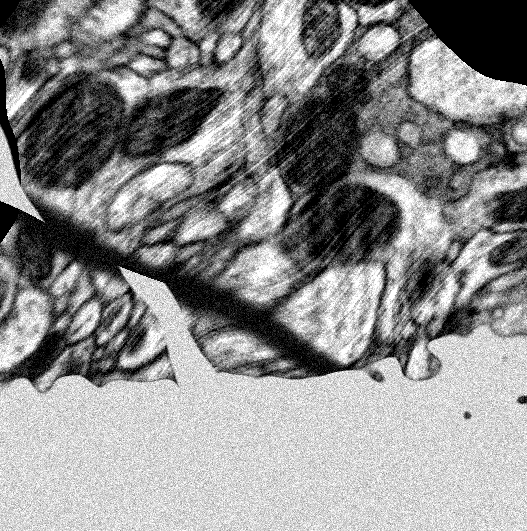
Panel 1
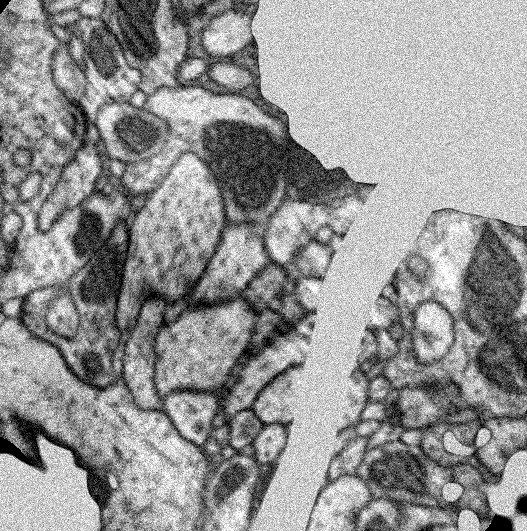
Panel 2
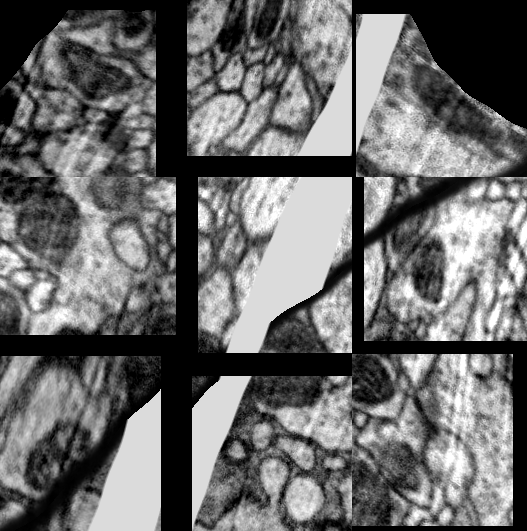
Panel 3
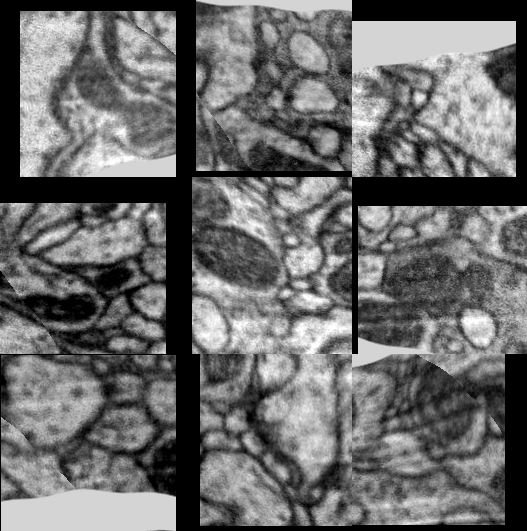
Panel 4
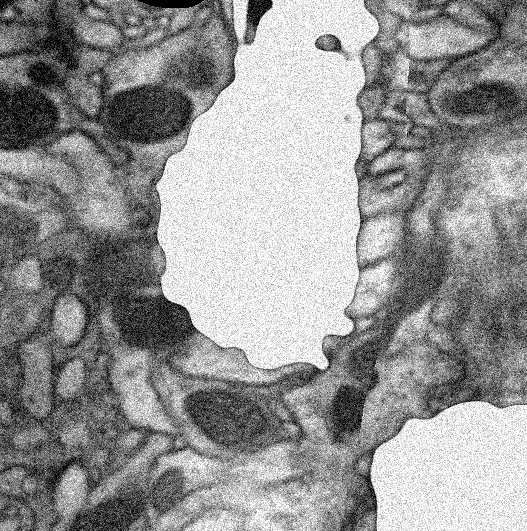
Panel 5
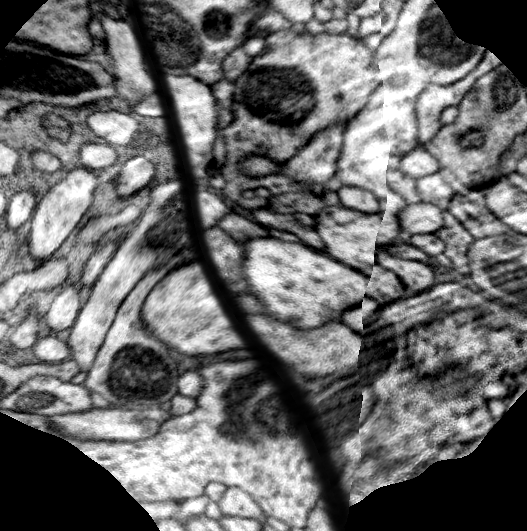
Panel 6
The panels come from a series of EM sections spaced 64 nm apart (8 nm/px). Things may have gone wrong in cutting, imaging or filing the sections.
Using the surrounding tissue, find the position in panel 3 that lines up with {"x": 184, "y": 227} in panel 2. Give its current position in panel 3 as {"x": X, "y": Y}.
{"x": 344, "y": 293}

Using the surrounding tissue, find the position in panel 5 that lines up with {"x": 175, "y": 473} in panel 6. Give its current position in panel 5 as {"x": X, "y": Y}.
{"x": 331, "y": 503}

